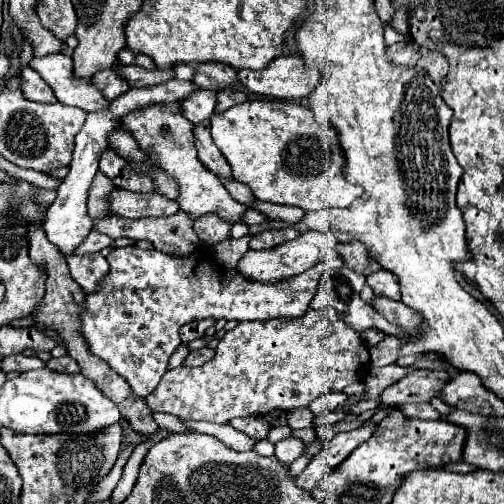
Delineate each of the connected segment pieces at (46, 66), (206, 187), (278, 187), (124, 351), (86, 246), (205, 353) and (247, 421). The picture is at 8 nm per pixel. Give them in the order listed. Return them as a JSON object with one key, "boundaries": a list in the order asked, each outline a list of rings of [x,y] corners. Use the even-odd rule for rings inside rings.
{"boundaries":[[[[62,52],[34,56],[30,60],[30,68],[42,76],[62,104],[78,106],[84,112],[98,112],[108,106],[108,100],[102,98],[102,94],[92,86],[92,80],[74,80],[72,58]]],[[[154,104],[142,110],[132,112],[130,116],[122,118],[122,128],[126,128],[136,140],[138,148],[142,146],[144,152],[150,152],[150,158],[166,172],[176,184],[178,184],[178,204],[180,210],[186,212],[192,220],[206,212],[216,212],[218,216],[230,220],[230,222],[240,222],[240,216],[246,212],[246,206],[238,204],[224,184],[214,176],[196,156],[196,146],[194,146],[194,126],[182,116],[180,104]]],[[[248,100],[248,102],[244,102],[244,104],[236,104],[234,108],[222,112],[222,114],[216,114],[210,122],[212,122],[212,138],[214,138],[216,146],[220,148],[220,152],[224,154],[224,158],[228,160],[228,164],[230,164],[230,168],[232,168],[234,180],[246,184],[258,200],[272,202],[272,204],[298,206],[298,208],[302,208],[302,210],[320,210],[320,208],[330,208],[330,206],[334,206],[334,208],[346,208],[346,206],[350,206],[356,198],[362,196],[362,188],[346,182],[344,176],[342,176],[344,154],[342,154],[342,148],[340,148],[340,144],[338,144],[338,136],[336,136],[334,128],[332,128],[330,124],[318,124],[318,122],[314,120],[314,114],[312,114],[308,108],[304,108],[304,106],[290,104],[290,102],[278,102],[278,100]]],[[[136,246],[112,248],[108,254],[110,270],[98,288],[86,294],[80,304],[80,332],[90,354],[102,358],[118,372],[136,396],[146,398],[166,372],[168,358],[180,346],[178,328],[192,320],[272,320],[298,318],[308,310],[322,272],[340,268],[342,258],[334,250],[318,264],[298,276],[266,284],[246,280],[242,274],[228,276],[214,260],[210,250],[196,250],[186,258],[170,256],[158,250],[140,250]]],[[[90,232],[90,234],[86,236],[86,242],[82,242],[78,248],[74,248],[72,254],[76,254],[76,256],[96,254],[96,252],[100,252],[102,248],[106,248],[106,246],[110,246],[110,244],[112,244],[112,238],[108,238],[108,236],[100,234],[100,232]]],[[[200,348],[200,350],[192,350],[182,366],[202,366],[204,362],[208,362],[214,356],[212,348]]],[[[240,416],[238,420],[230,420],[230,426],[244,432],[246,436],[250,436],[252,440],[262,440],[266,438],[270,424],[262,418],[262,416]]]]}

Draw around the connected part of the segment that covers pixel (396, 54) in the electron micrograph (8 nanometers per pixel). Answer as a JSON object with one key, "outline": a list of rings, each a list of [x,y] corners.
{"outline":[[[398,42],[398,44],[388,46],[386,48],[386,56],[396,66],[414,66],[416,60],[420,58],[418,46],[416,44],[410,44],[410,42]]]}

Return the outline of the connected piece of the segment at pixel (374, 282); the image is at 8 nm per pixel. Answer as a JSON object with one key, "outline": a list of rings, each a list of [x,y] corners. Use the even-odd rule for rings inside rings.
{"outline":[[[378,270],[368,276],[366,284],[374,290],[376,296],[386,296],[392,300],[400,300],[400,288],[398,288],[398,278],[392,272]]]}

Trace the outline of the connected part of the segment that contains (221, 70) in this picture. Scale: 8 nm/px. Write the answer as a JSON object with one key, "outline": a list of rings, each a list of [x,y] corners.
{"outline":[[[198,62],[194,70],[194,84],[200,88],[220,90],[236,82],[236,70],[222,62]]]}

